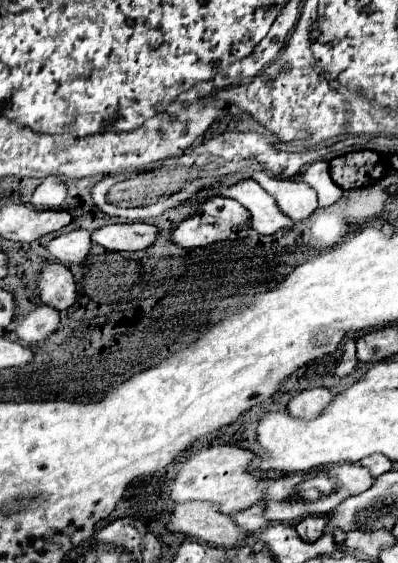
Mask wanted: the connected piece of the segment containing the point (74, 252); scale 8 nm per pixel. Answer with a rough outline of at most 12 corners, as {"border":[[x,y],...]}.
{"border":[[73,230],[49,242],[63,264],[85,264],[91,232]]}

